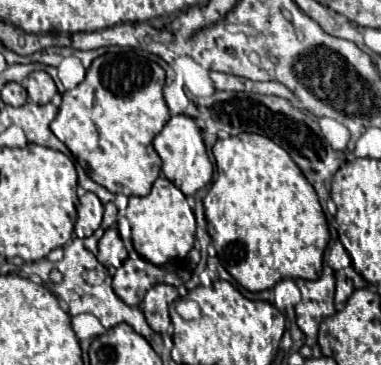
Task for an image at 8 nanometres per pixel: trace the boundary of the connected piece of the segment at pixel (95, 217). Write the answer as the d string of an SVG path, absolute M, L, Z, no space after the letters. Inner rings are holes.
M84 193L80 197L80 207L78 207L78 221L76 221L76 235L78 237L90 237L102 223L102 213L104 205L94 193Z

